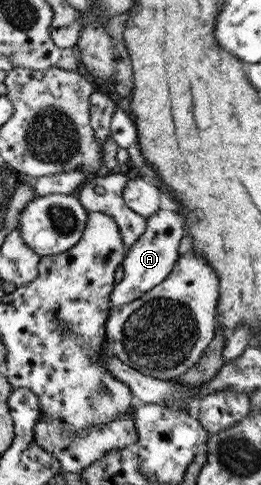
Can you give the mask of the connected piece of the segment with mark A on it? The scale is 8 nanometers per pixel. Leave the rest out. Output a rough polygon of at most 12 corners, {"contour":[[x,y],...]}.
{"contour":[[159,210],[127,249],[110,310],[168,277],[183,217]]}

